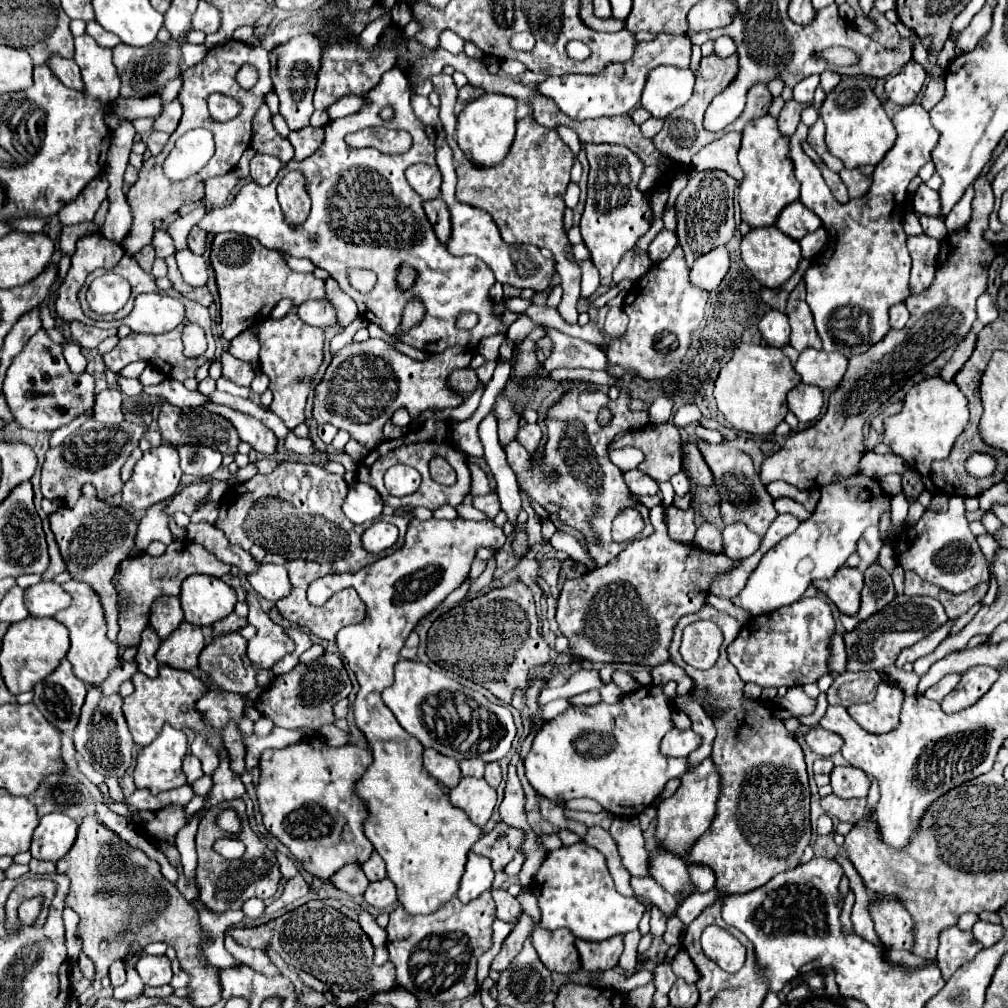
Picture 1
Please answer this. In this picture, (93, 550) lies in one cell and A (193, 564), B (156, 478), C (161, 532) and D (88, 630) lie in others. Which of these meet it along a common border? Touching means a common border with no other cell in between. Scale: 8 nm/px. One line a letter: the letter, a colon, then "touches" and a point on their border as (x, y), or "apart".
A: touches (117, 596)
B: touches (130, 510)
C: touches (136, 531)
D: touches (100, 603)

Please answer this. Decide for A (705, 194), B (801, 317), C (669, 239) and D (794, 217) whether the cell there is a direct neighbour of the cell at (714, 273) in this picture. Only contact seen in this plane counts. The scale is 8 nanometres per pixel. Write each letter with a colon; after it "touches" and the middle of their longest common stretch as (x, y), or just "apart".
A: touches (706, 252)
B: apart
C: apart
D: apart

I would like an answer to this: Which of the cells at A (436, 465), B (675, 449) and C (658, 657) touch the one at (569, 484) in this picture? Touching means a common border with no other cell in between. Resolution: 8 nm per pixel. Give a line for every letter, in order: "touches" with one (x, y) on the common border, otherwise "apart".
A: apart
B: touches (618, 436)
C: touches (612, 560)

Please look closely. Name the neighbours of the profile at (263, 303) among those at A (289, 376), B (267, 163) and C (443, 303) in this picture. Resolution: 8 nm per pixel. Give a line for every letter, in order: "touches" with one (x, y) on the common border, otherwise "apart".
A: touches (263, 321)
B: apart
C: touches (255, 238)

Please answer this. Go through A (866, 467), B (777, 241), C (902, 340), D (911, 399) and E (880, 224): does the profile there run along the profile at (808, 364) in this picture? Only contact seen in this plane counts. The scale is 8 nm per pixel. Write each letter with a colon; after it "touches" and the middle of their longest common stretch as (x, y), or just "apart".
A: apart
B: apart
C: touches (843, 376)
D: apart
E: touches (837, 352)

